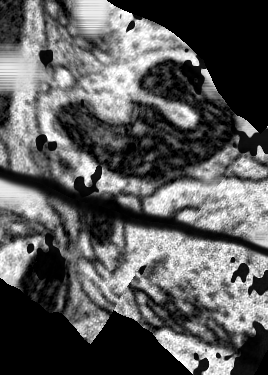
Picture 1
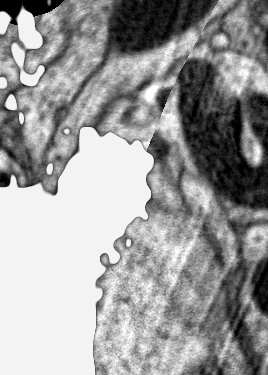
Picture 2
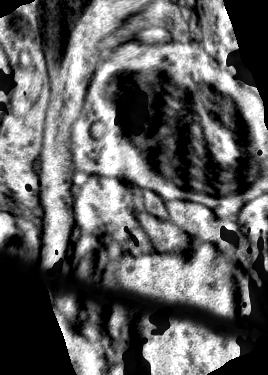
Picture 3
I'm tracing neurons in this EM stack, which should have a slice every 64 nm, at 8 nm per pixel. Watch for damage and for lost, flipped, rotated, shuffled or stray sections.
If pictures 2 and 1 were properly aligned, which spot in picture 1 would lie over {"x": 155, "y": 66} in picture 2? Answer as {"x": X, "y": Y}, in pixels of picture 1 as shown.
{"x": 27, "y": 102}

